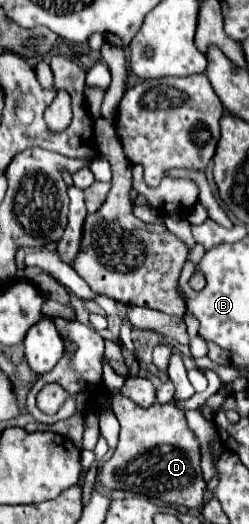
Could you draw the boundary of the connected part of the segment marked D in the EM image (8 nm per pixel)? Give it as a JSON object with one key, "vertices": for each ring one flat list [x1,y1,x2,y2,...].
{"vertices":[[115,394,113,396,113,412,121,424,121,436,117,450,109,462,103,466,103,480,107,480,109,488,129,490,167,502,189,508,199,508,203,504,205,480,201,476,201,454,199,442,187,426,185,414,177,408,175,402,159,404,155,402,149,408,141,408,133,404,129,398]]}

